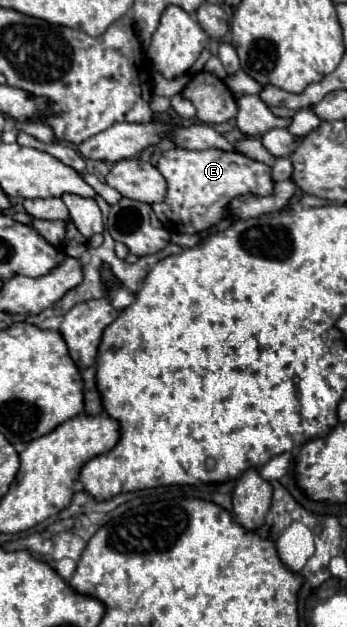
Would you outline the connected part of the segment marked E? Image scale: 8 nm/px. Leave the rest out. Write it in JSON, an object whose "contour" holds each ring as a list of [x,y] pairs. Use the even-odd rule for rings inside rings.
{"contour":[[[183,147],[169,149],[161,155],[157,169],[169,183],[163,203],[155,203],[153,211],[171,233],[201,233],[215,227],[229,215],[229,203],[239,195],[271,195],[271,167],[249,159],[239,151],[189,151]]]}

